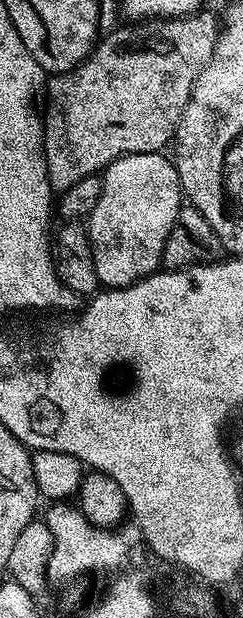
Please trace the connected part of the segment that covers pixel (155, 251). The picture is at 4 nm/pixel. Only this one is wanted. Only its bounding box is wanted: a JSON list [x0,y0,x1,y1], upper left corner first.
[88,151,184,288]

